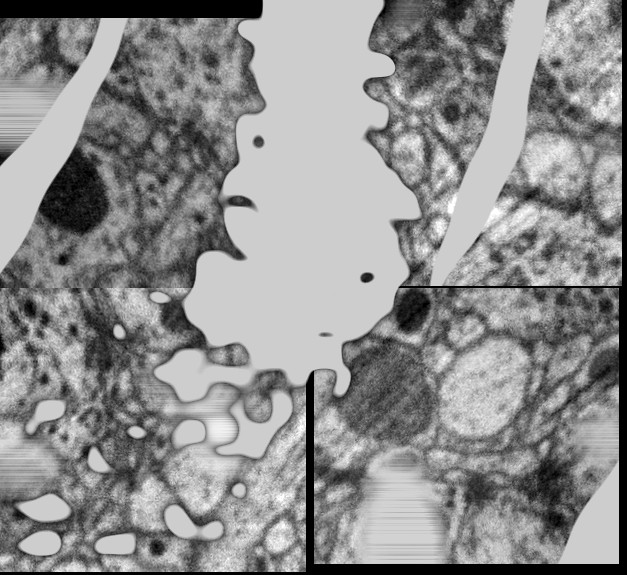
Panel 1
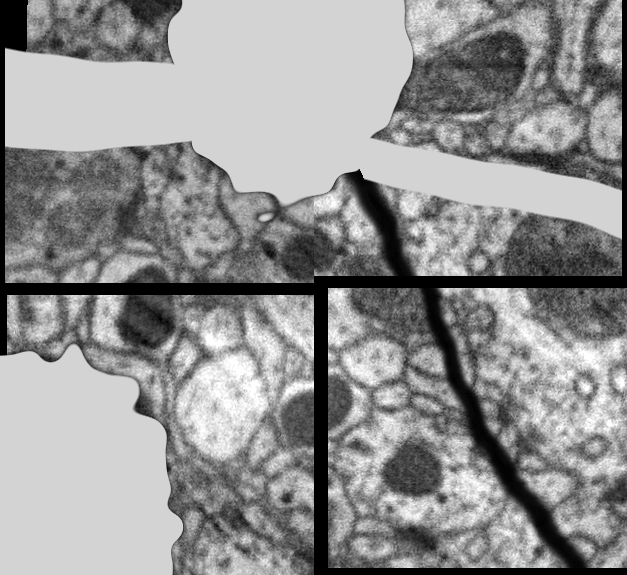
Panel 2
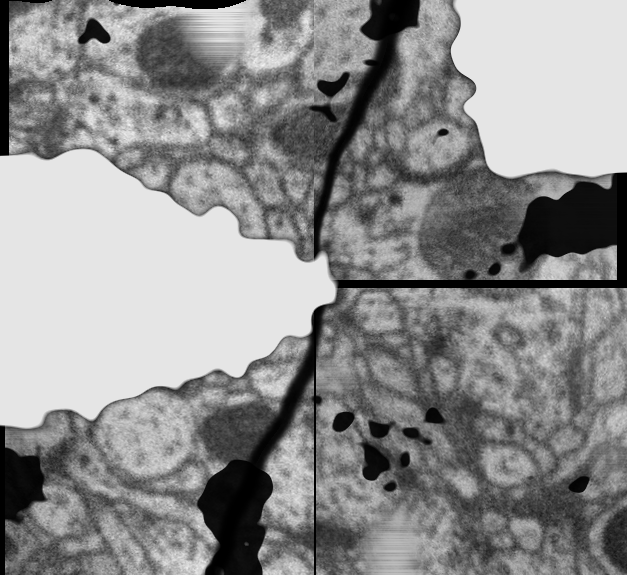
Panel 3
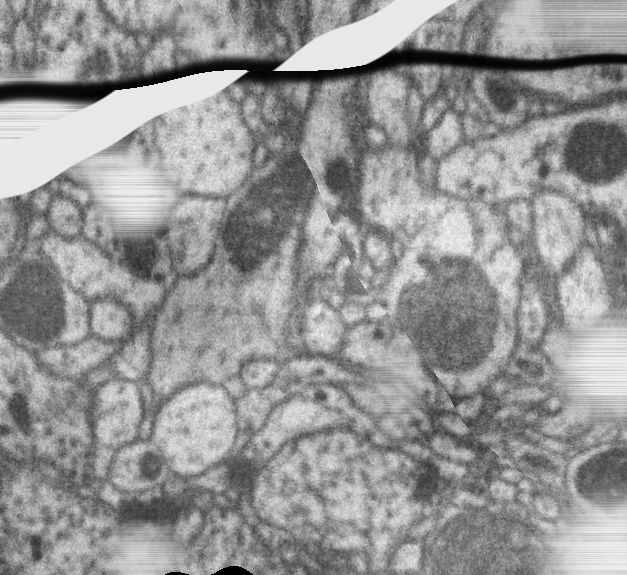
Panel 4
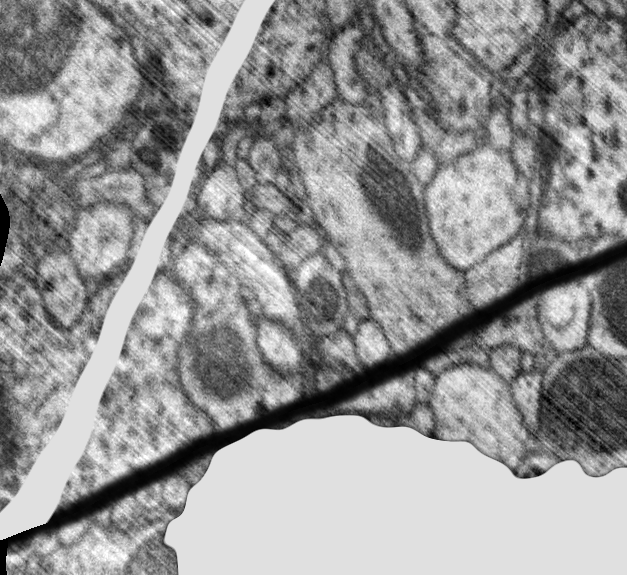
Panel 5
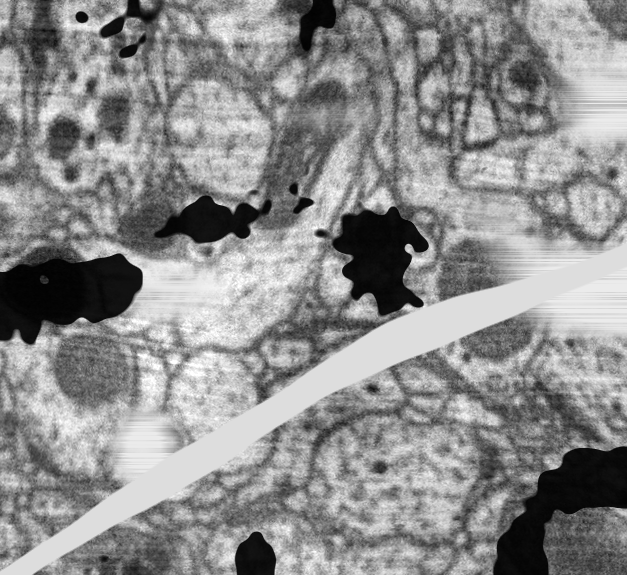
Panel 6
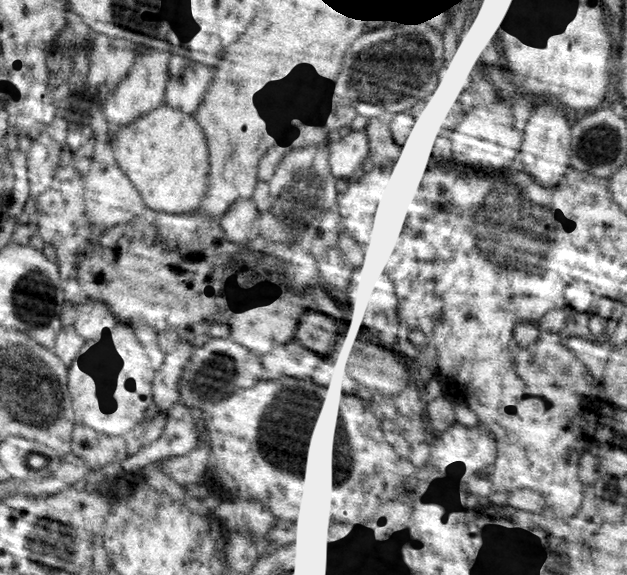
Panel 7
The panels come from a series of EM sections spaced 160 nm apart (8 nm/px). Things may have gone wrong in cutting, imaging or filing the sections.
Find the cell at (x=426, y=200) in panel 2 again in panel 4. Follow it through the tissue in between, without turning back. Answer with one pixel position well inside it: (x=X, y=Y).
(x=447, y=134)

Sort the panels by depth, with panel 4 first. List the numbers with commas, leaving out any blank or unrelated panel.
4, 6, 5, 1, 7, 2, 3

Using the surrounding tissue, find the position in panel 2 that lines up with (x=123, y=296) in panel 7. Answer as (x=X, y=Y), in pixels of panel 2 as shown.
(x=249, y=323)

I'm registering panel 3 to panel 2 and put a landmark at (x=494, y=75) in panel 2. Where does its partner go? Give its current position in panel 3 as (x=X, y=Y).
(x=389, y=84)

